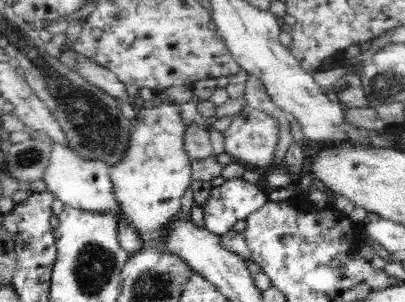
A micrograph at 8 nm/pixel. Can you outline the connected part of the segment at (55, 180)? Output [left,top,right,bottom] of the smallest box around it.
[32,130,141,255]

